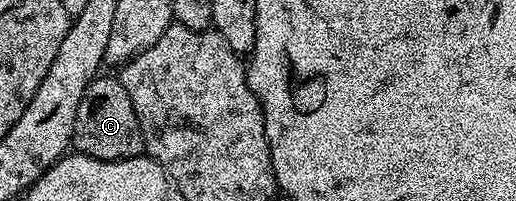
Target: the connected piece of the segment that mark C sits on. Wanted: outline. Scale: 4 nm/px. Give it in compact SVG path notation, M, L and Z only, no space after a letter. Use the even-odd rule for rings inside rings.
M97 76L93 79L89 88L85 88L85 96L81 96L81 104L77 108L77 116L73 124L71 146L78 153L97 160L116 162L140 157L145 147L141 124L133 108L133 100L129 100L129 92L125 92L118 77L103 77Z

